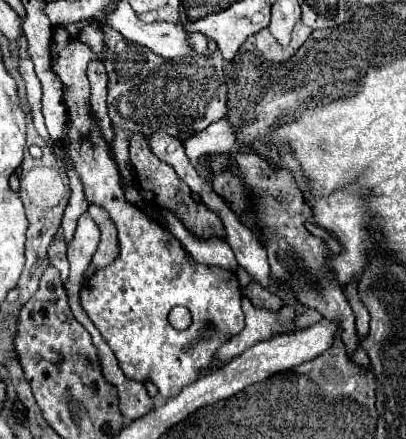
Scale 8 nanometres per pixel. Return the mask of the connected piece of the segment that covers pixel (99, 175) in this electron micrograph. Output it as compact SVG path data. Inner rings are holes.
M89 19L51 27L49 51L51 69L63 83L63 101L67 107L67 123L61 137L61 141L65 141L65 153L69 153L69 163L81 177L89 205L103 207L115 223L121 249L111 265L95 271L91 279L85 281L81 289L81 307L109 343L121 371L129 379L153 381L165 399L175 397L185 385L199 379L205 365L211 365L217 347L243 329L239 279L229 269L195 261L165 227L125 199L111 145L105 141L89 103L91 85L85 73L87 65L91 61L105 61L101 23ZM175 305L183 305L191 311L193 321L185 331L173 329L167 321L167 315ZM207 325L217 329L215 337L187 349Z

